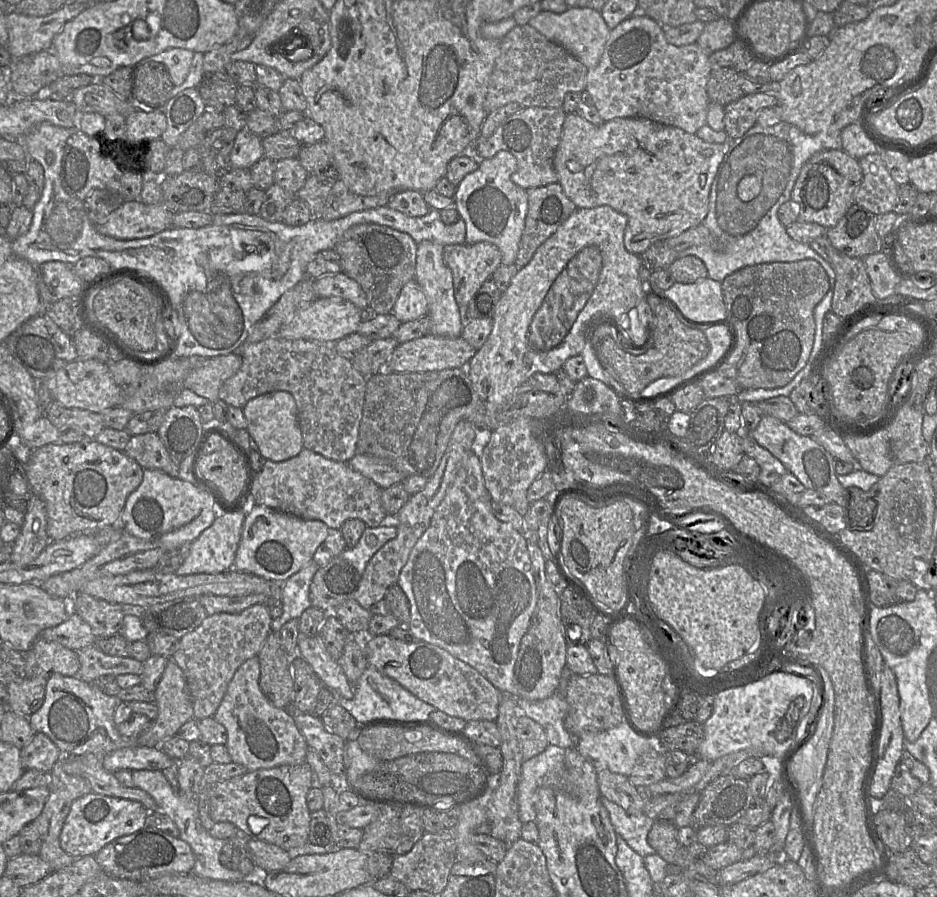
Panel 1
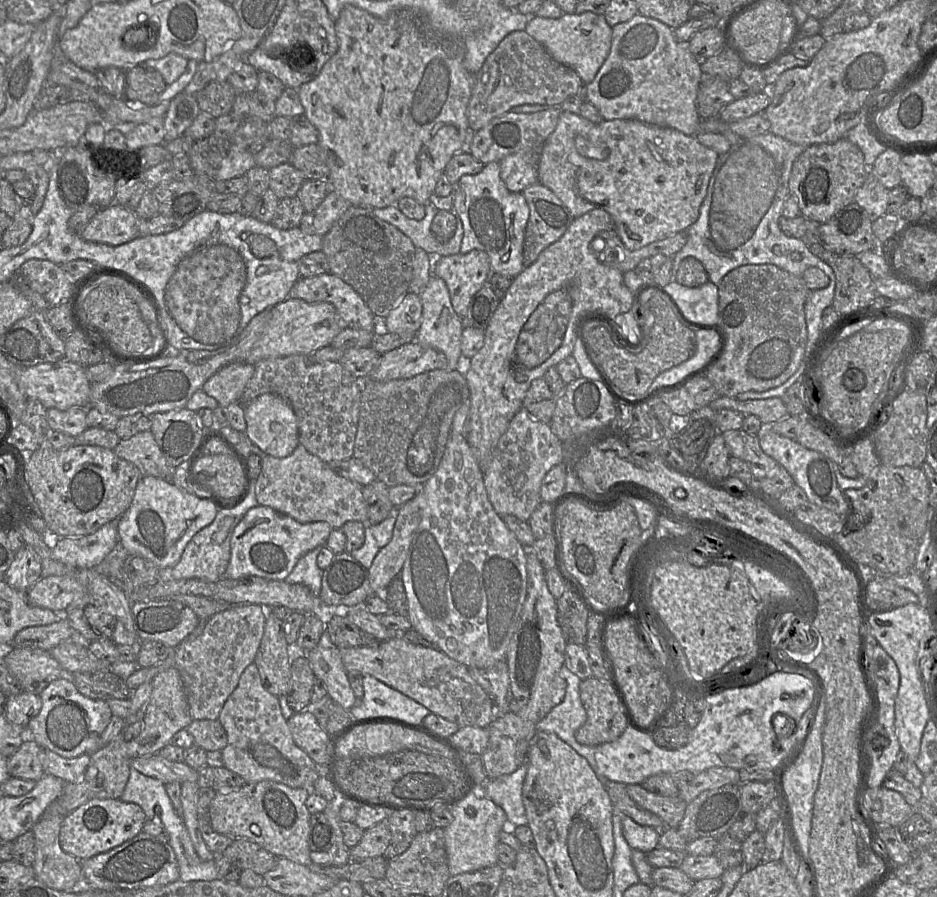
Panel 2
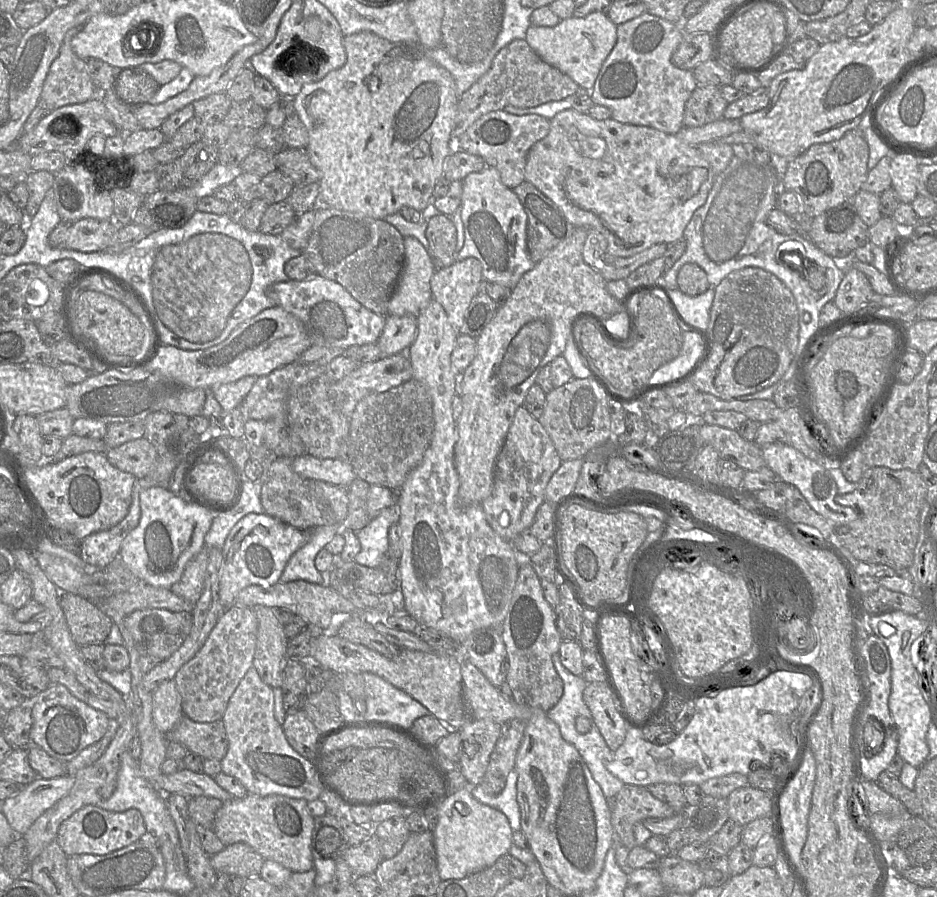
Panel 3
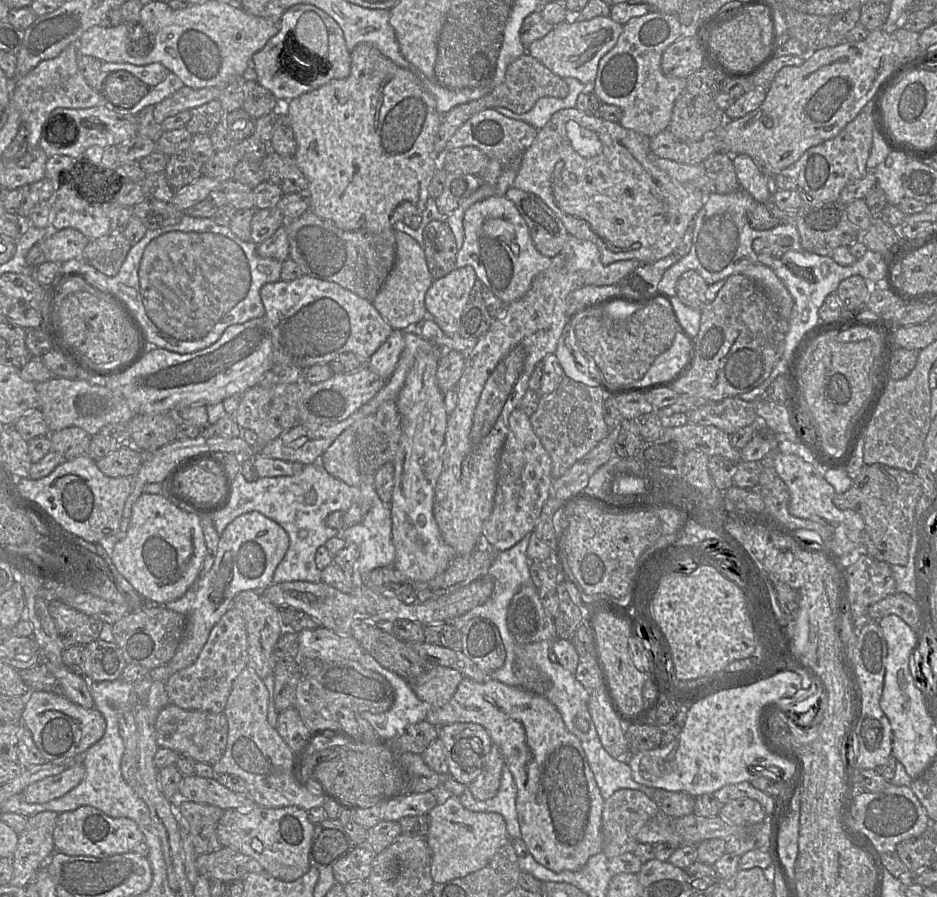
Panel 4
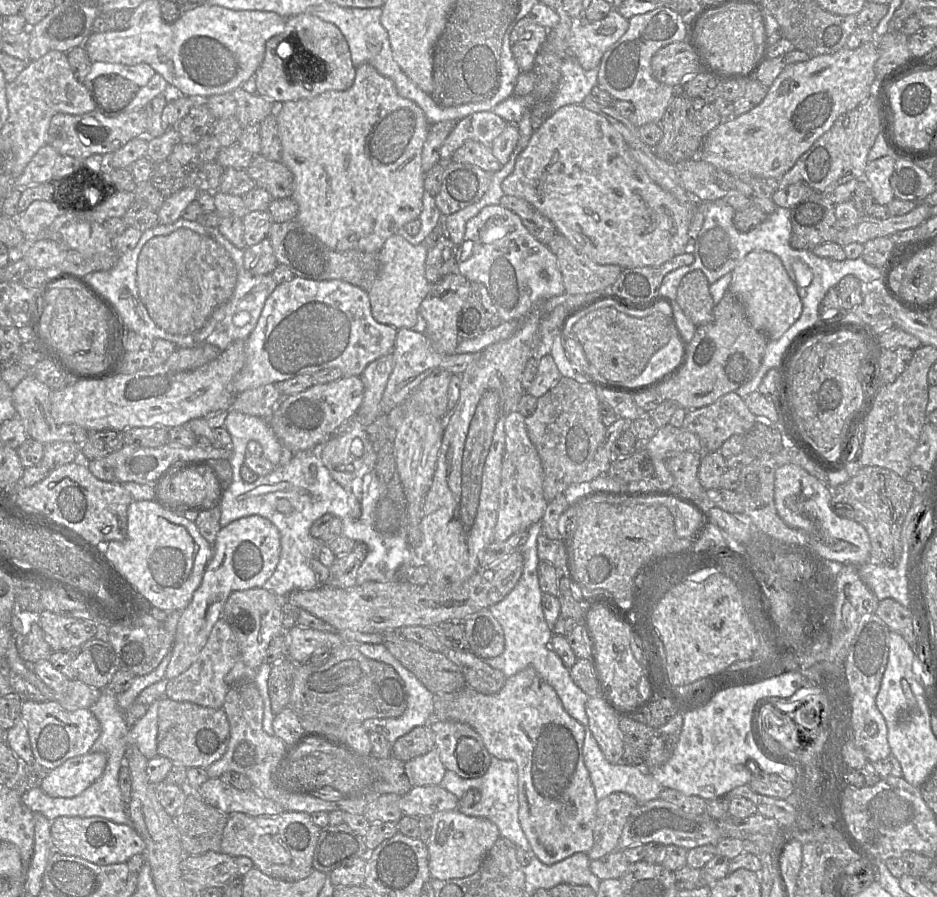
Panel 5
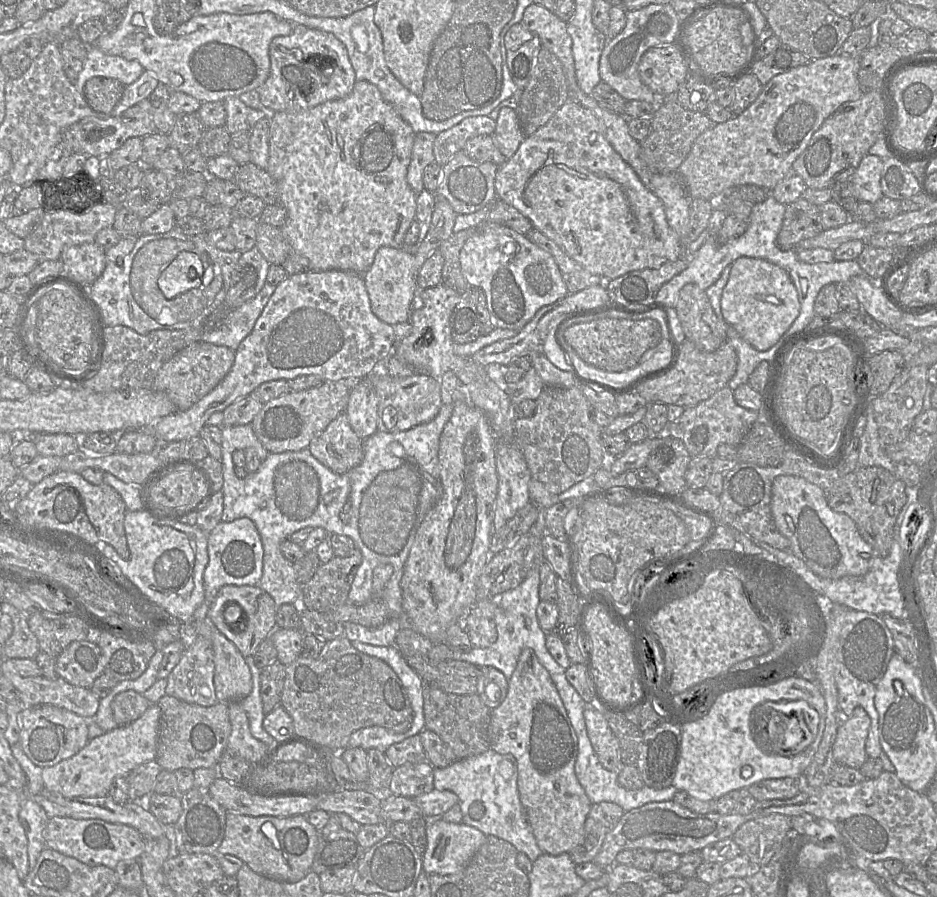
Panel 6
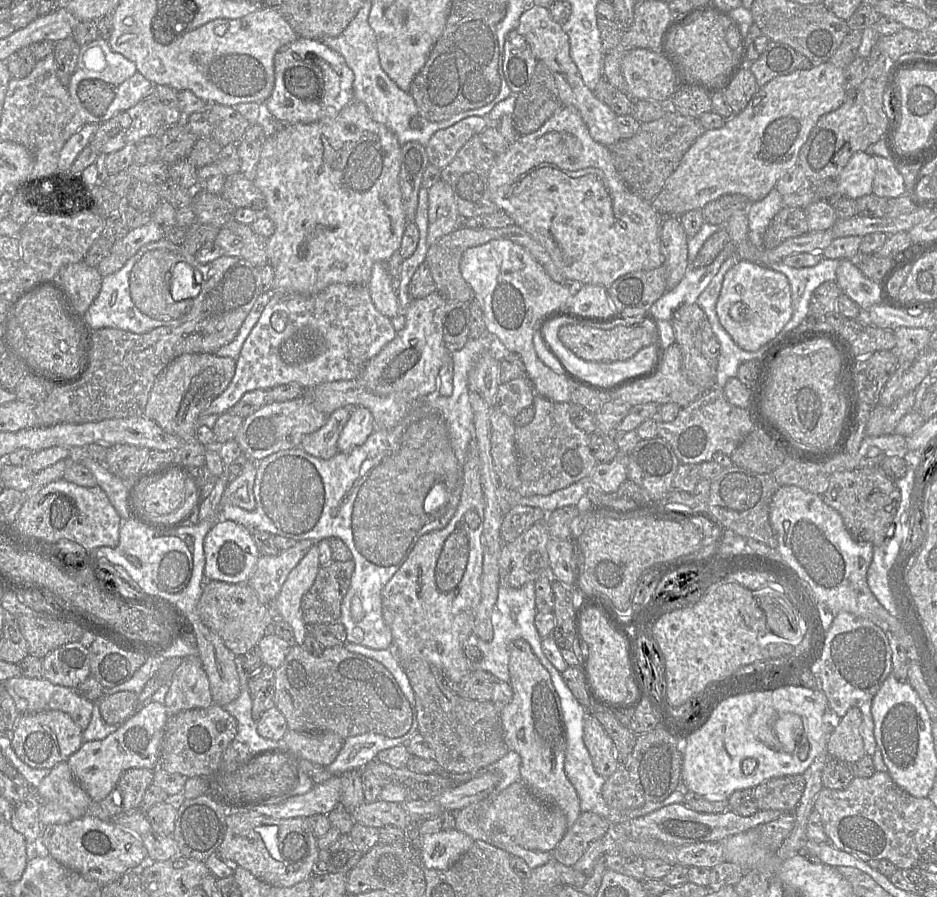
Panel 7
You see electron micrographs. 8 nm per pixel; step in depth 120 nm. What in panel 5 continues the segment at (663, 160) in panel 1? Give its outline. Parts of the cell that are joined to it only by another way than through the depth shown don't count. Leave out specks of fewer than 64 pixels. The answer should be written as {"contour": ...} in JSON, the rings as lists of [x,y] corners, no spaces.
{"contour":[[[580,104],[562,106],[550,115],[539,128],[534,130],[527,147],[516,158],[514,169],[512,173],[503,180],[501,188],[505,195],[516,196],[532,204],[554,224],[557,233],[564,235],[580,253],[588,256],[597,264],[615,264],[622,269],[660,266],[673,257],[689,251],[687,245],[688,230],[695,214],[696,203],[698,201],[691,199],[688,203],[681,203],[671,193],[662,189],[650,178],[644,167],[632,157],[630,147],[625,142],[623,136],[605,118],[586,109]]]}

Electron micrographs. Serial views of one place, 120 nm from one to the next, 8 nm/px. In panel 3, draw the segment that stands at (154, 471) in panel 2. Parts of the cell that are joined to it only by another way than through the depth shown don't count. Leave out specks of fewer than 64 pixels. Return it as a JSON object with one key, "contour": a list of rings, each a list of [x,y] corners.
{"contour":[[[139,438],[109,449],[105,454],[109,463],[117,469],[141,479],[152,472],[157,465],[157,451],[146,439]]]}

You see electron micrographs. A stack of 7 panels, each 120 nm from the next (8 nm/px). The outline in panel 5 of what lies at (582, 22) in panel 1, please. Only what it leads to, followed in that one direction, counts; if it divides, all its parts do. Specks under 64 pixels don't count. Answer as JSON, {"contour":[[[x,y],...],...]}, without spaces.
{"contour":[[[612,8],[605,18],[591,23],[574,23],[572,19],[572,28],[568,39],[568,55],[574,56],[585,70],[599,67],[603,54],[624,35],[628,26],[628,20],[616,8]]]}

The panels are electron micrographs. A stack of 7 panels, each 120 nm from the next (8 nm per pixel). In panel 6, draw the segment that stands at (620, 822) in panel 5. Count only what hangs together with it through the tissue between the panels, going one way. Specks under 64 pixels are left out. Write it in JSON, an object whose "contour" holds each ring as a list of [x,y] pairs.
{"contour":[[[613,802],[592,804],[584,824],[583,841],[569,852],[573,862],[581,864],[593,861],[606,835],[617,825],[624,813],[622,807]]]}

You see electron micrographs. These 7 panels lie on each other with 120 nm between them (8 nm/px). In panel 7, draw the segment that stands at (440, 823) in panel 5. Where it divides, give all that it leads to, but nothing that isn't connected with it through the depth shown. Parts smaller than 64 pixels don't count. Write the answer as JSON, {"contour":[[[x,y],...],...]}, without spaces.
{"contour":[[[444,830],[422,836],[421,865],[446,870],[457,862],[475,841],[457,830]]]}

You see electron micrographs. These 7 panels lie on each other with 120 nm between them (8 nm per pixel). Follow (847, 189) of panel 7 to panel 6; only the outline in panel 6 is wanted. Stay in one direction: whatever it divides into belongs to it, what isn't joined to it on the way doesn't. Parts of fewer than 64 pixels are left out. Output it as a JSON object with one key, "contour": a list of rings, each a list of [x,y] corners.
{"contour":[[[867,154],[860,162],[849,183],[853,196],[859,201],[875,204],[883,197],[881,189],[881,173],[883,159]]]}

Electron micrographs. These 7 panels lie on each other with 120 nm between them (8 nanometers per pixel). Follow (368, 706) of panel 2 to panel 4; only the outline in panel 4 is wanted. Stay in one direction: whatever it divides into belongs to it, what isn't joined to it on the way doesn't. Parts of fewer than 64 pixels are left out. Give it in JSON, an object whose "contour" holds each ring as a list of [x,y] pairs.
{"contour":[[[365,651],[359,662],[364,668],[384,676],[395,691],[394,704],[388,711],[360,713],[372,725],[377,735],[392,744],[394,738],[399,737],[409,725],[426,720],[431,706],[416,695],[411,684],[405,678],[380,665]]]}

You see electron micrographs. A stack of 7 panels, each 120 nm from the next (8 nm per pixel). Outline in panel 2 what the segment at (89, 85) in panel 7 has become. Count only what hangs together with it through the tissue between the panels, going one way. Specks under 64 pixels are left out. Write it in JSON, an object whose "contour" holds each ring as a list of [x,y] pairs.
{"contour":[[[145,63],[124,75],[124,99],[132,105],[156,105],[167,87],[162,74]]]}

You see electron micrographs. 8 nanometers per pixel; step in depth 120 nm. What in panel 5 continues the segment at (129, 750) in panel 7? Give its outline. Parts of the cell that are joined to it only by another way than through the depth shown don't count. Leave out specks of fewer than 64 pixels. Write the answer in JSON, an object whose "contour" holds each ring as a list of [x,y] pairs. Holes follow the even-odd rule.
{"contour":[[[159,700],[148,706],[145,715],[134,725],[130,726],[126,734],[126,745],[134,744],[139,751],[150,760],[157,756]],[[102,752],[70,758],[45,772],[39,787],[51,797],[75,797],[101,777],[106,764],[107,756]]]}

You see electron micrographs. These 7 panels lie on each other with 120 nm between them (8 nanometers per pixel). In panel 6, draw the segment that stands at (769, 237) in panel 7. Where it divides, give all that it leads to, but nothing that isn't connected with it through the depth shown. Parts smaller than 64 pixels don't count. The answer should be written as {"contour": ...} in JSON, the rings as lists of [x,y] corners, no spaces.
{"contour":[[[800,197],[786,205],[776,244],[781,250],[795,250],[802,240],[815,237],[823,230],[820,207]]]}

